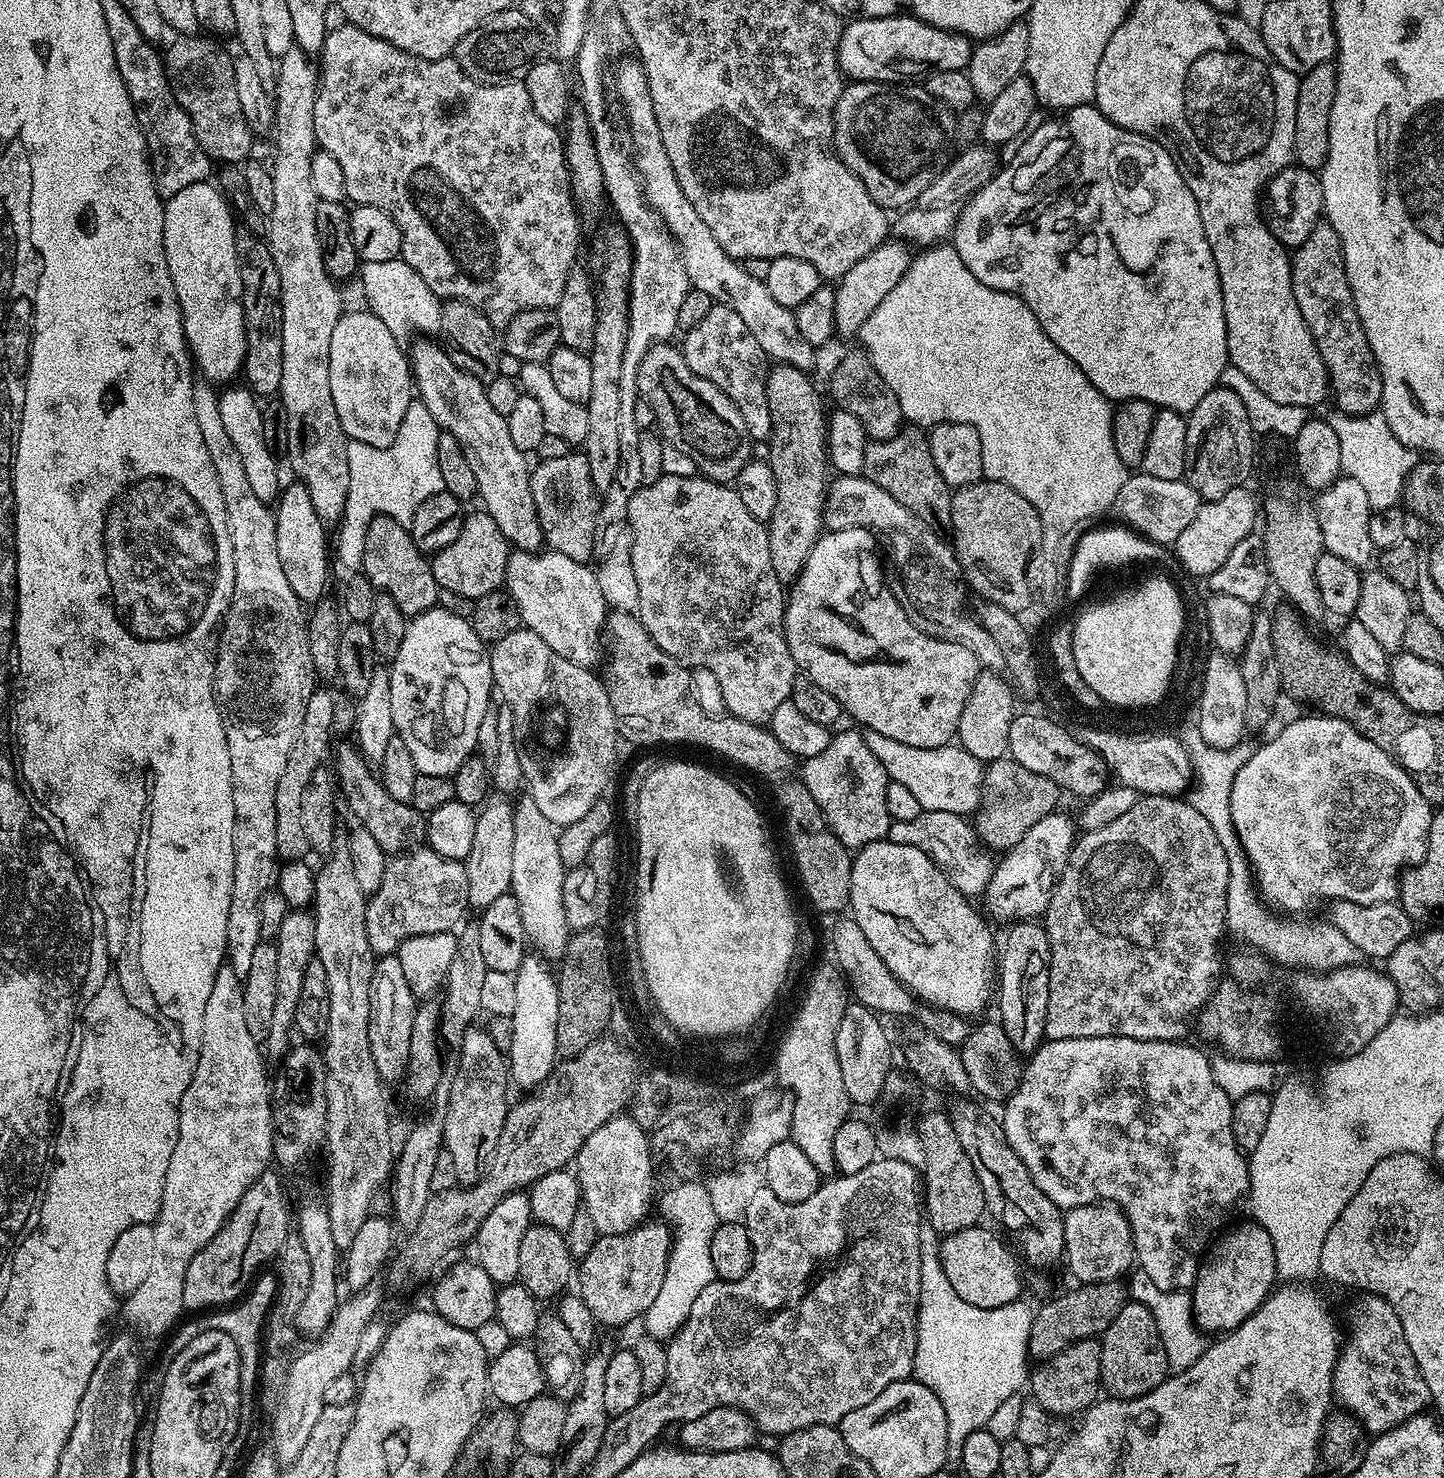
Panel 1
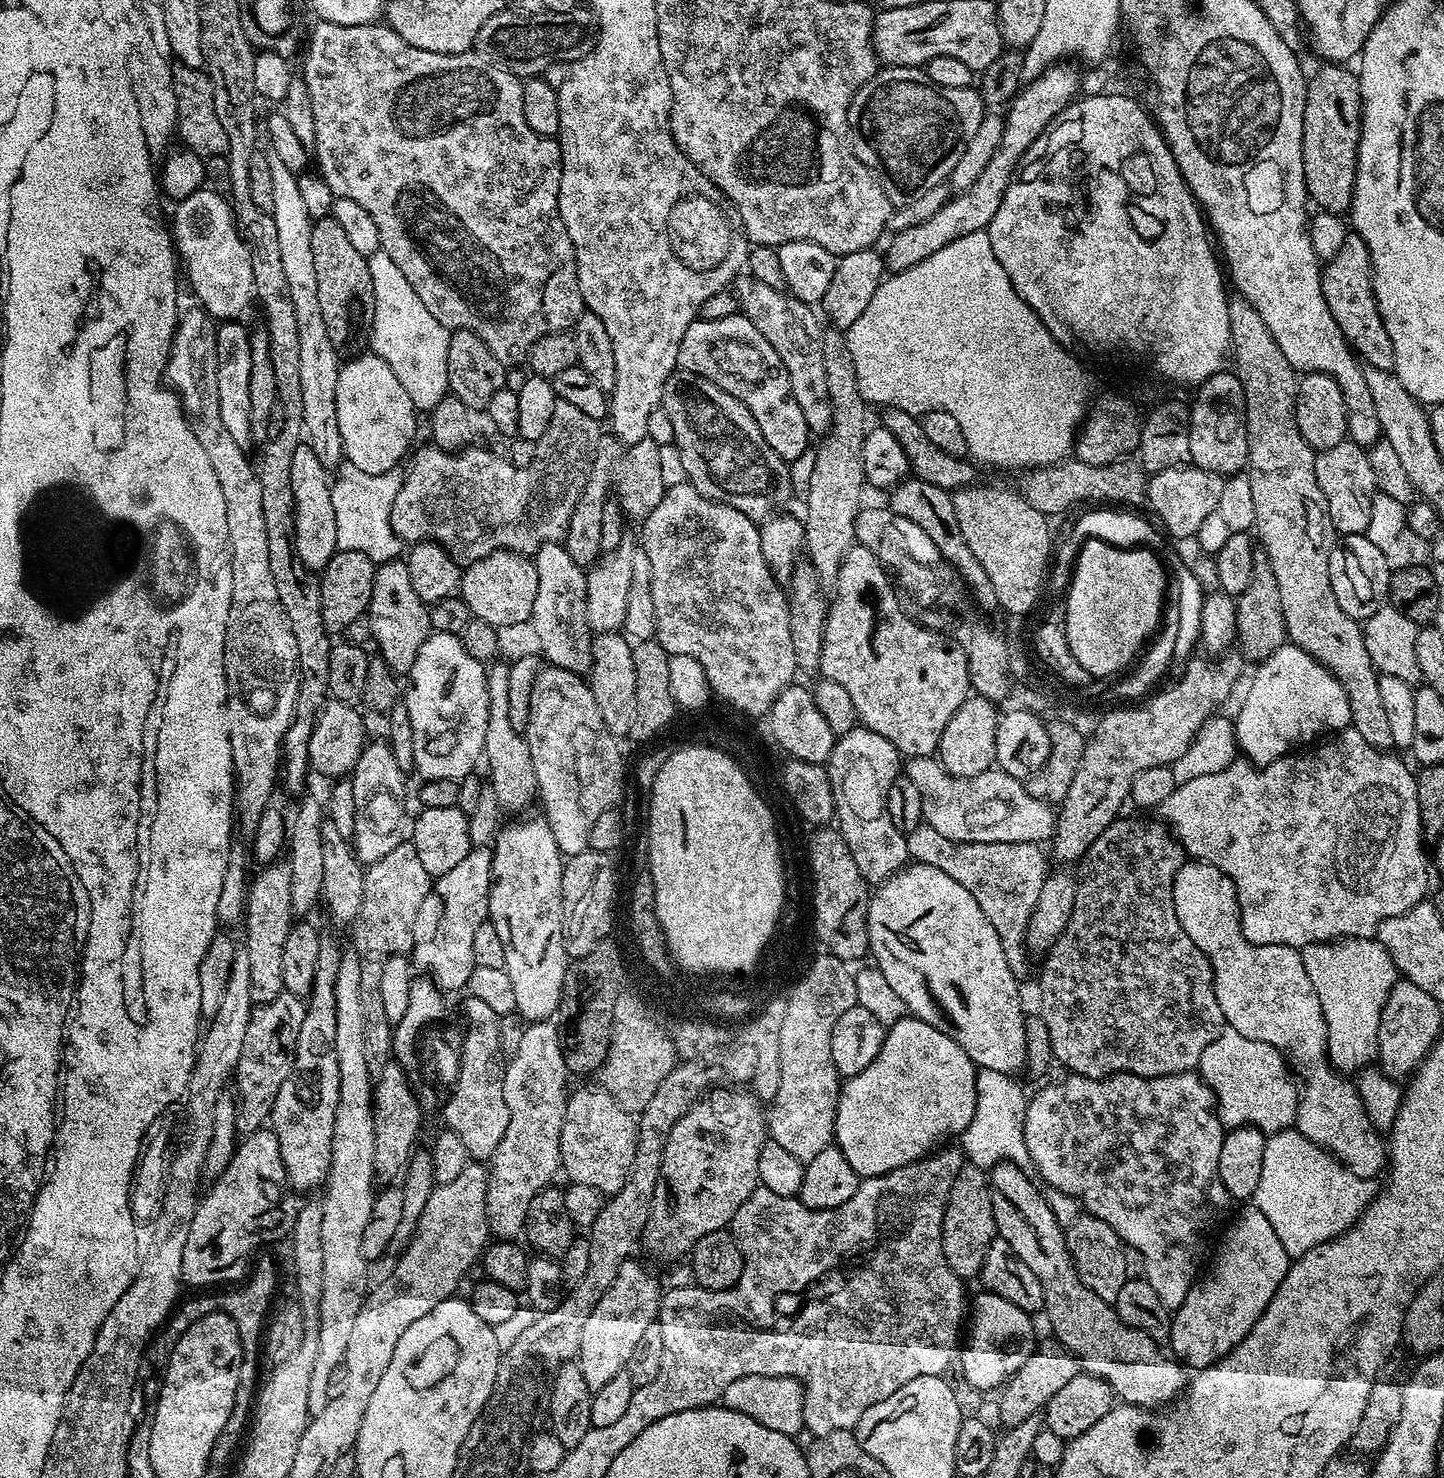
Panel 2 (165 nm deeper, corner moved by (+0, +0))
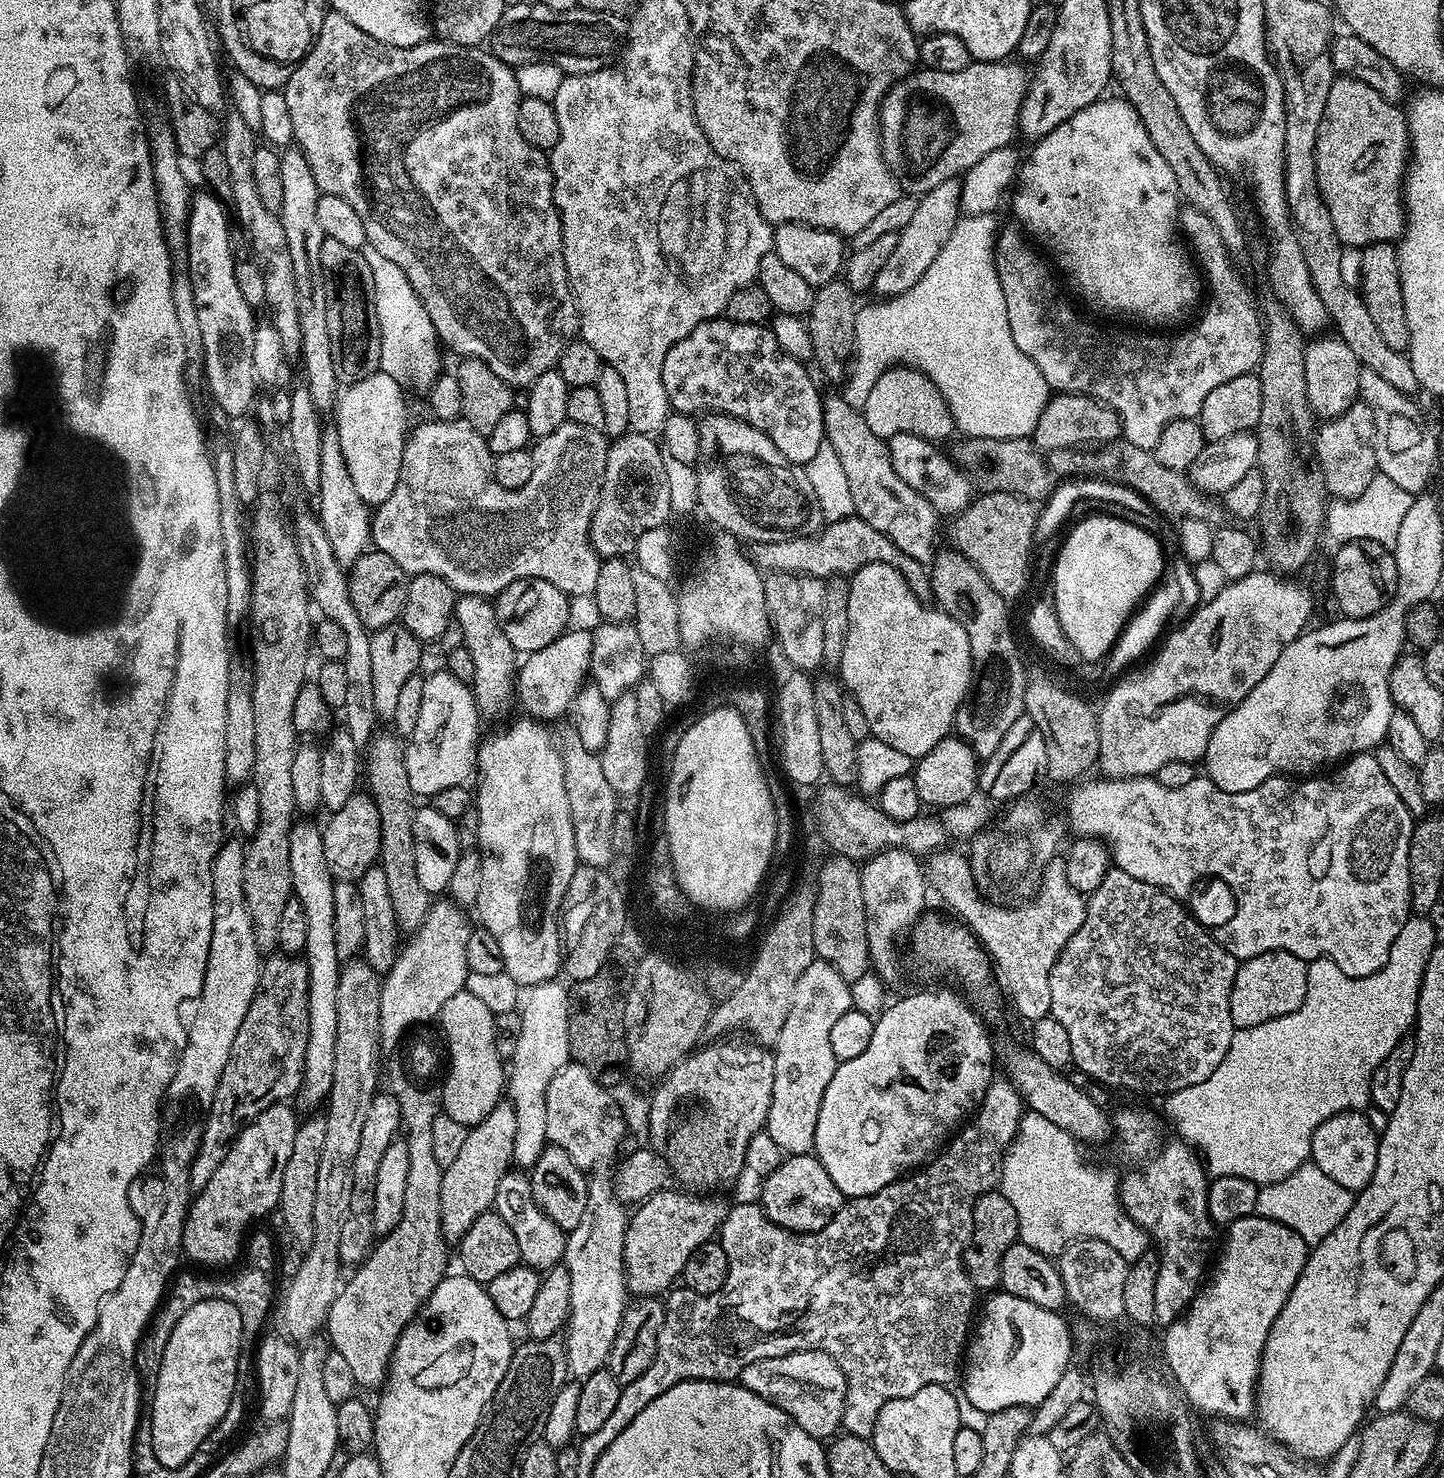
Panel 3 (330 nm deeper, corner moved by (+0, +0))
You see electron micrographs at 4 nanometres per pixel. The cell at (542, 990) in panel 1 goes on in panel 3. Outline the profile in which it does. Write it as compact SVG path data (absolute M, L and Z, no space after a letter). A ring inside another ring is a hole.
M536 718L516 720L509 728L496 732L493 736L485 735L476 749L475 771L480 772L480 785L474 788L474 807L478 810L478 851L481 856L482 884L478 890L474 912L480 915L479 923L494 938L498 938L498 946L502 949L504 971L510 974L522 986L541 984L547 980L557 979L562 968L562 945L560 942L560 903L566 894L566 886L570 886L570 878L574 878L574 870L578 867L576 847L574 846L574 822L570 818L570 798L566 798L564 785L564 758L561 749L556 748L552 736L545 725Z

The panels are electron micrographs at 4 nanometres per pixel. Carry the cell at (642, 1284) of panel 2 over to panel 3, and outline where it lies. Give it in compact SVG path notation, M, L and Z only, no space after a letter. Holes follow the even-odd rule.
M672 1186L642 1201L628 1217L624 1239L624 1282L629 1293L636 1298L667 1293L683 1277L690 1254L719 1233L729 1207L720 1194L697 1194Z

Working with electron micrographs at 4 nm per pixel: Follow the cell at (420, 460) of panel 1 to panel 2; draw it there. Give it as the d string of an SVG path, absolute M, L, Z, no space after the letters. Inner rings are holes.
M345 463L335 473L331 481L332 501L334 502L334 522L338 522L339 550L358 550L358 554L366 554L377 566L387 560L395 560L401 555L402 541L394 534L390 526L390 518L386 518L384 506L394 506L394 498L398 498L400 481L399 471L393 470L380 474L363 473L352 464Z

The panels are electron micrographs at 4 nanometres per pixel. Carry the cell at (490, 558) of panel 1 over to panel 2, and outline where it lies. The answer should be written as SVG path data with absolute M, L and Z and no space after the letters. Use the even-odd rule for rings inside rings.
M492 552L461 571L458 595L475 619L490 622L497 630L512 628L515 624L527 625L532 619L534 598L538 595L538 570L527 555Z

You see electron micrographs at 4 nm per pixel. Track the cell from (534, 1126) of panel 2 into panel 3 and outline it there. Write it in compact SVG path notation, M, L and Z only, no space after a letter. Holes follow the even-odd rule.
M559 979L541 984L530 984L523 989L518 1011L522 1018L522 1039L518 1041L518 1054L510 1062L506 1076L506 1096L514 1116L518 1118L518 1131L514 1133L515 1167L530 1170L538 1162L548 1144L546 1134L546 1092L550 1080L558 1070L570 1063L568 1050L568 993Z

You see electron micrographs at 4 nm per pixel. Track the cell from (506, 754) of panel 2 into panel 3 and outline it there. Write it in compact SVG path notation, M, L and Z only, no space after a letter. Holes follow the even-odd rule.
M461 595L456 602L454 623L462 630L463 647L470 650L474 661L474 678L470 681L476 708L485 721L500 716L514 700L514 681L518 667L518 653L510 646L510 638L502 630L496 616L496 605L486 596Z

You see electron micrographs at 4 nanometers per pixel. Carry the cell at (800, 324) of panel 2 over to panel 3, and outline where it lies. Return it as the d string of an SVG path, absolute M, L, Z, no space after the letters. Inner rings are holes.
M825 395L824 439L838 454L842 470L846 473L846 482L850 482L850 494L854 497L855 515L865 520L874 530L886 534L902 554L910 554L917 565L927 565L937 555L936 520L938 513L894 471L890 462L887 443L870 426L866 426L863 411L857 410L844 401L841 395Z

